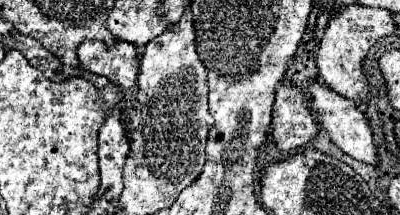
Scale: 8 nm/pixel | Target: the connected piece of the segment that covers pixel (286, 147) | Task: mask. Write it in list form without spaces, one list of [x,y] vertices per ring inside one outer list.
[[[283,80],[277,86],[277,102],[273,104],[271,134],[275,144],[283,152],[291,152],[307,144],[317,132],[303,90],[295,88],[289,80]]]

